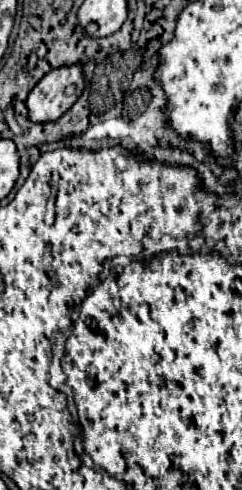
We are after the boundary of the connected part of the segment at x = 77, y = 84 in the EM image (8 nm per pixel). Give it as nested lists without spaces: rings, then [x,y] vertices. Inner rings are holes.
[[[82,63],[62,65],[46,73],[28,95],[26,107],[32,121],[48,123],[62,117],[84,91]]]

